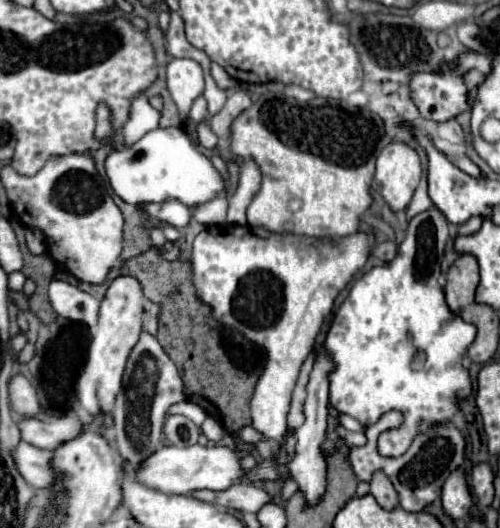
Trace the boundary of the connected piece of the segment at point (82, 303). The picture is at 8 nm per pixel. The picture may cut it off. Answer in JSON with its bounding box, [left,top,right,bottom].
[49,280,99,326]

